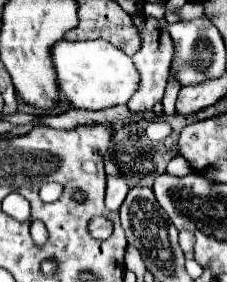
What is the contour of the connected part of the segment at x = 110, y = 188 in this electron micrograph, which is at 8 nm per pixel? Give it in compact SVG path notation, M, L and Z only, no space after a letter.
M107 178L107 198L105 204L111 212L117 212L121 208L121 202L125 202L125 196L129 192L129 186L123 178Z

